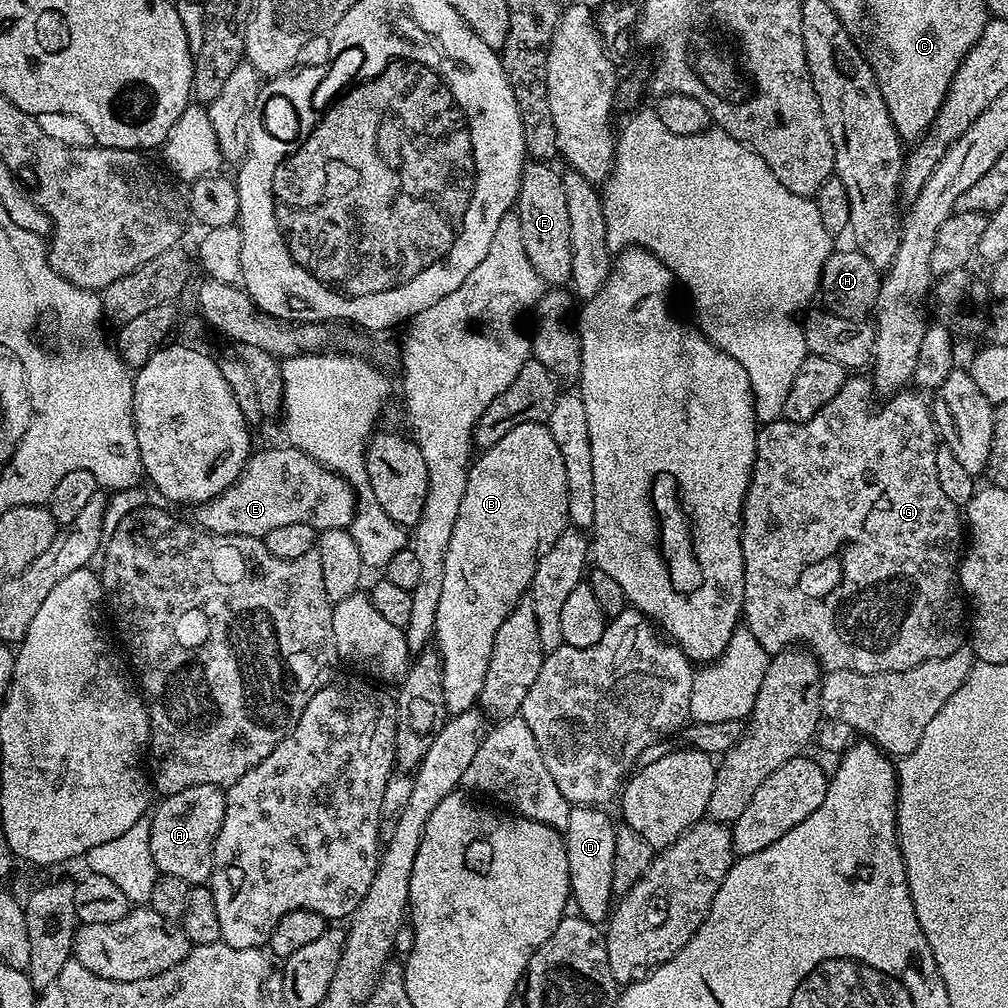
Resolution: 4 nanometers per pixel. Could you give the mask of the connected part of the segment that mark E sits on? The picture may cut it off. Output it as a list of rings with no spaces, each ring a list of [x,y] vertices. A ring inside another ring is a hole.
[[[291,446],[264,448],[253,451],[244,465],[242,474],[222,494],[204,504],[195,505],[194,523],[197,528],[223,536],[259,536],[270,534],[278,526],[290,526],[294,522],[306,522],[317,530],[325,528],[348,528],[356,517],[356,493],[337,472],[310,458],[302,450]]]

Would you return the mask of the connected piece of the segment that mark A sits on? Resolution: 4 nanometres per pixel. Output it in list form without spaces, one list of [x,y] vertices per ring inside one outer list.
[[[213,784],[210,786],[190,786],[190,790],[182,790],[173,796],[165,796],[155,805],[151,813],[150,826],[150,858],[154,858],[154,866],[161,876],[182,878],[190,886],[204,886],[212,879],[212,851],[218,838],[218,830],[224,817],[225,793]]]

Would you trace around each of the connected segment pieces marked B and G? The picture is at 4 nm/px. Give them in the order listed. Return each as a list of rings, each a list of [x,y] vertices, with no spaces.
[[[527,420],[522,426],[514,426],[510,434],[502,434],[494,446],[483,449],[473,459],[466,478],[466,494],[462,494],[462,506],[458,506],[458,519],[454,522],[454,534],[450,534],[450,546],[446,550],[446,575],[442,578],[442,598],[438,598],[436,611],[436,631],[434,648],[440,654],[442,662],[442,694],[444,706],[449,713],[471,712],[482,694],[482,682],[486,682],[486,666],[490,666],[490,650],[494,650],[494,638],[498,635],[498,626],[506,622],[510,610],[514,610],[517,602],[525,599],[532,587],[534,570],[538,566],[545,548],[549,548],[558,539],[568,523],[568,487],[566,486],[566,462],[562,462],[562,450],[558,450],[558,442],[550,434],[547,423],[535,424]]]
[[[852,374],[845,379],[842,390],[838,390],[838,394],[834,394],[834,398],[830,398],[830,402],[826,402],[826,406],[822,406],[822,410],[818,410],[818,414],[814,414],[814,418],[810,418],[804,424],[794,424],[779,419],[763,425],[757,431],[756,457],[754,458],[754,466],[752,467],[750,482],[746,490],[746,498],[744,499],[744,520],[740,523],[742,562],[744,563],[744,610],[742,620],[748,632],[754,634],[754,638],[758,638],[760,645],[770,654],[783,652],[789,646],[801,644],[806,646],[808,651],[819,660],[821,669],[827,670],[828,672],[833,672],[834,670],[854,670],[862,674],[874,674],[875,672],[901,672],[902,670],[910,670],[910,666],[918,666],[930,658],[946,658],[946,654],[954,654],[954,650],[965,647],[966,604],[963,599],[952,600],[955,596],[958,596],[958,565],[962,559],[962,540],[960,544],[960,532],[962,536],[962,512],[954,502],[950,502],[950,498],[946,498],[946,494],[942,494],[942,486],[938,482],[938,470],[934,466],[934,458],[936,457],[936,449],[938,447],[938,429],[932,422],[929,401],[925,397],[923,400],[920,397],[923,395],[919,391],[908,391],[899,390],[891,393],[885,399],[888,401],[881,408],[872,408],[872,394],[874,395],[872,380],[868,378],[863,380],[860,374]]]

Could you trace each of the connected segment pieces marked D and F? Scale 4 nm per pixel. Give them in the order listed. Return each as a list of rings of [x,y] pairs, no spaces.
[[[572,806],[568,809],[568,826],[563,829],[568,863],[568,891],[571,903],[578,906],[580,915],[592,924],[603,925],[614,904],[614,842],[617,825],[600,806]]]
[[[532,160],[525,163],[520,179],[520,192],[516,196],[514,211],[520,217],[522,226],[522,246],[526,246],[526,258],[530,258],[530,266],[538,270],[540,279],[548,286],[564,286],[571,281],[570,272],[570,214],[566,210],[566,190],[564,177],[552,169],[551,163],[543,160]]]

